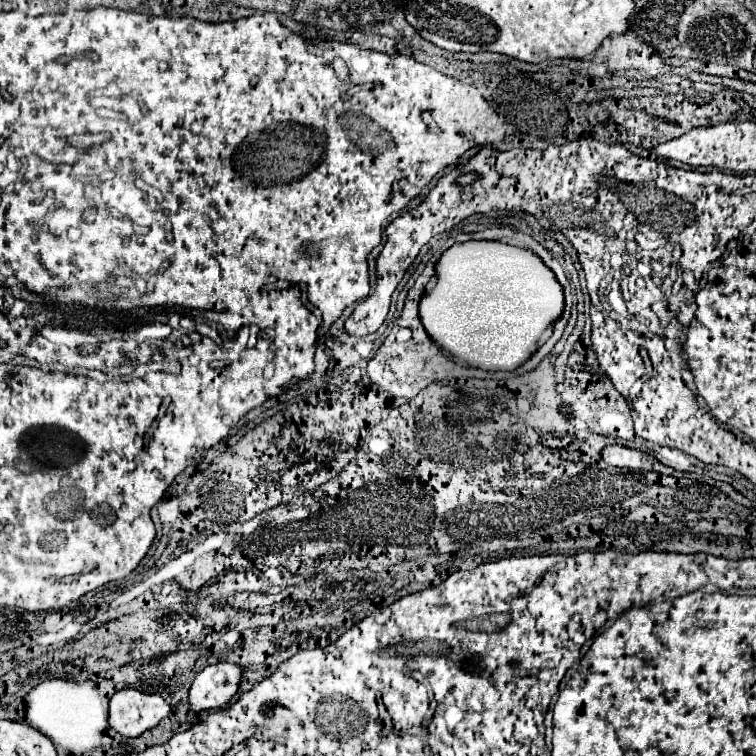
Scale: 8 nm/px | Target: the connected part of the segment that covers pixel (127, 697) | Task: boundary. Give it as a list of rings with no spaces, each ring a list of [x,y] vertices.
[[[122,689],[110,699],[110,727],[124,737],[140,737],[168,713],[170,705],[160,695],[148,695],[136,689]]]

